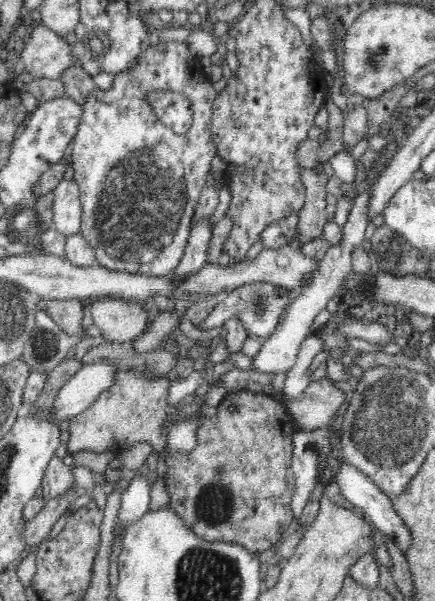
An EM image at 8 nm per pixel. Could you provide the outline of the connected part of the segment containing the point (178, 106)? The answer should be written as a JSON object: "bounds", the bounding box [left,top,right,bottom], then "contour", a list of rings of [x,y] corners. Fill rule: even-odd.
{"bounds":[145,89,192,135],"contour":[[[171,89],[150,91],[145,94],[157,119],[165,127],[172,128],[178,135],[184,135],[192,127],[191,100],[184,93]]]}

